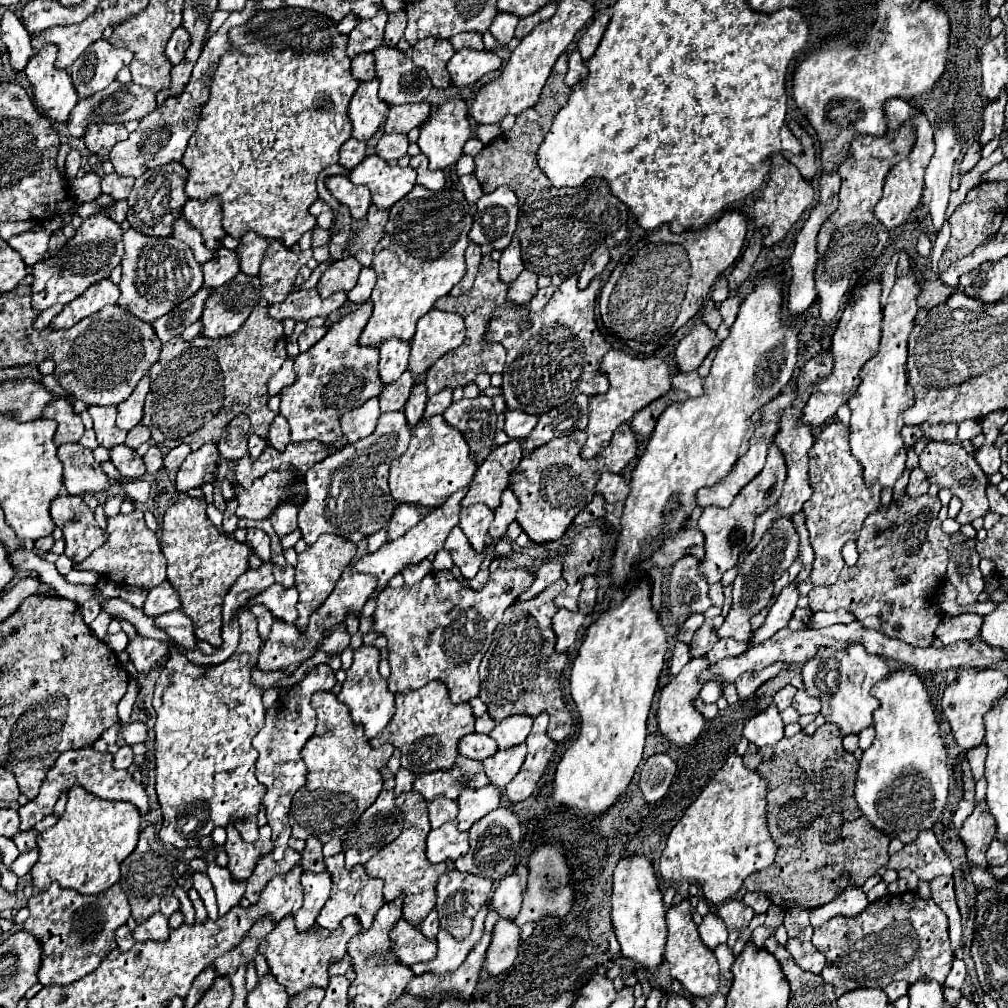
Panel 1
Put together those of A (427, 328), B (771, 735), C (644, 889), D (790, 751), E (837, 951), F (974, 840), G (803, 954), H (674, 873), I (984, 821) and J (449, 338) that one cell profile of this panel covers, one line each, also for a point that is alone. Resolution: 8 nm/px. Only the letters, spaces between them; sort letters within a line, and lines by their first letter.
A J
B
C
D
E
F I
G
H

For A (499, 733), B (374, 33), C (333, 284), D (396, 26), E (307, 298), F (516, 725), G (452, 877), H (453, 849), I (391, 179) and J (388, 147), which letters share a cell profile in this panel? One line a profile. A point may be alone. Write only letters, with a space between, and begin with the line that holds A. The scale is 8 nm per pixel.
A F
B
C
D
E
G
H
I
J

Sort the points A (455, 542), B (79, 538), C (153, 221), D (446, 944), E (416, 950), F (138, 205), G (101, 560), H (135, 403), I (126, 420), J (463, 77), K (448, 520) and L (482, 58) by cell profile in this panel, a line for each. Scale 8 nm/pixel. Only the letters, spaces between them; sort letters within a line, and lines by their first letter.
A
B
C F
D
E
G
H I
J L
K

